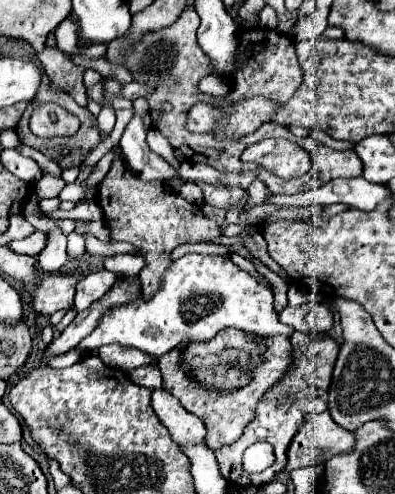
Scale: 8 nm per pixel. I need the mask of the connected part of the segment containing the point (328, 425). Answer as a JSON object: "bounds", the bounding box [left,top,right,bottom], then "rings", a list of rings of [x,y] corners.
{"bounds":[285,412,355,472],"rings":[[[329,412],[305,414],[301,430],[291,440],[285,470],[291,472],[303,466],[321,466],[329,458],[353,450],[353,446],[355,434],[337,426]]]}

